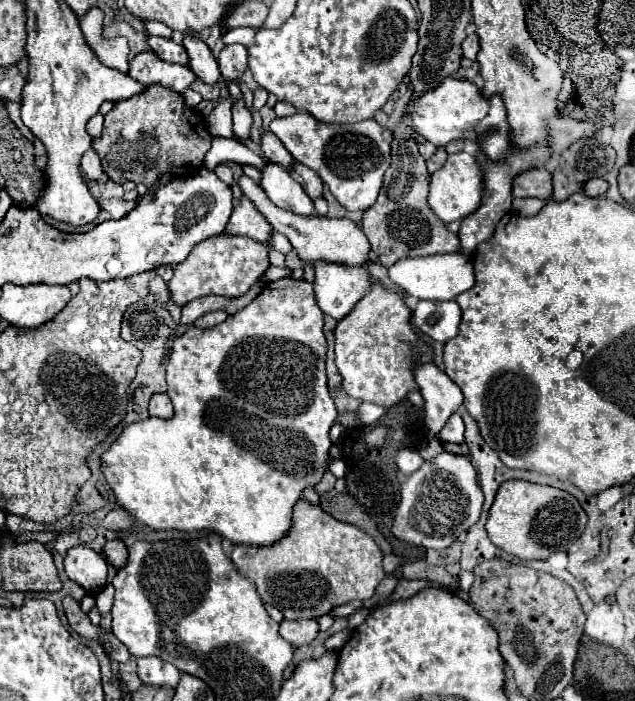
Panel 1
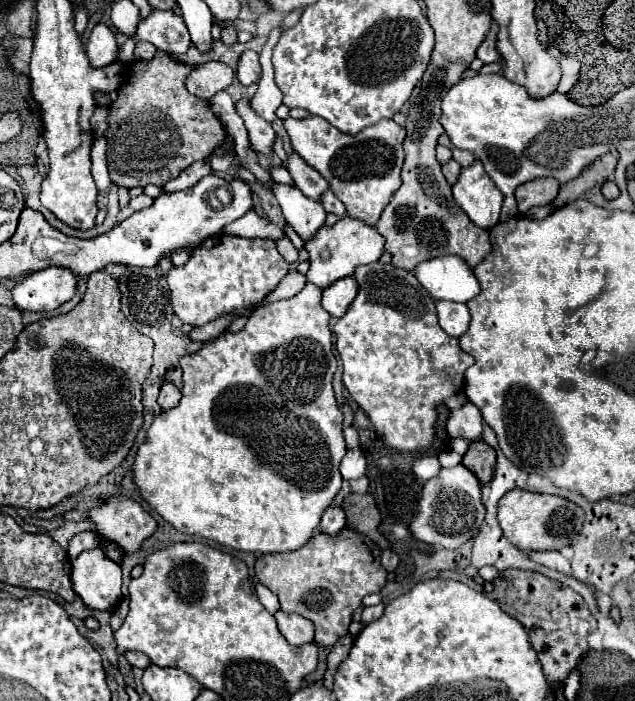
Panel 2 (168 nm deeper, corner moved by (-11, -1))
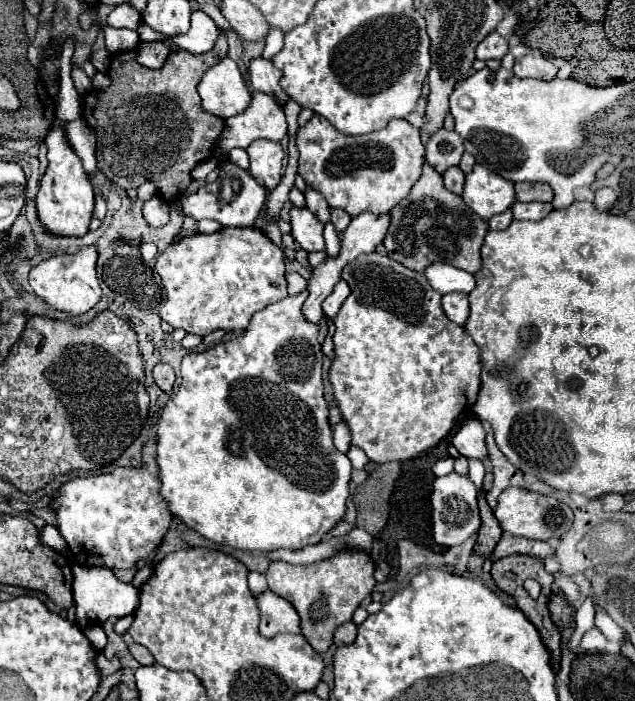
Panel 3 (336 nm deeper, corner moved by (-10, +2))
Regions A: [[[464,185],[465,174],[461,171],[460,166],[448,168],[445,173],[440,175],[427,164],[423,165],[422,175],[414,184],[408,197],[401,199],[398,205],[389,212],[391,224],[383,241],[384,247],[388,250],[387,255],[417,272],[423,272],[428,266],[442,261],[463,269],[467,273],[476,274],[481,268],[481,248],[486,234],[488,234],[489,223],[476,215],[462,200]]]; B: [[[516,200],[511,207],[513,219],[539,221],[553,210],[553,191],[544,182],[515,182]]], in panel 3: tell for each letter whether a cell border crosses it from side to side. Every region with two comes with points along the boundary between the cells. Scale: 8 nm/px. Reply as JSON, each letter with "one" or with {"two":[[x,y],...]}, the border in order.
{"A":{"two":[[442,175],[443,184],[451,192],[461,196]]},"B":{"two":[[517,200],[534,201],[550,202]]}}

